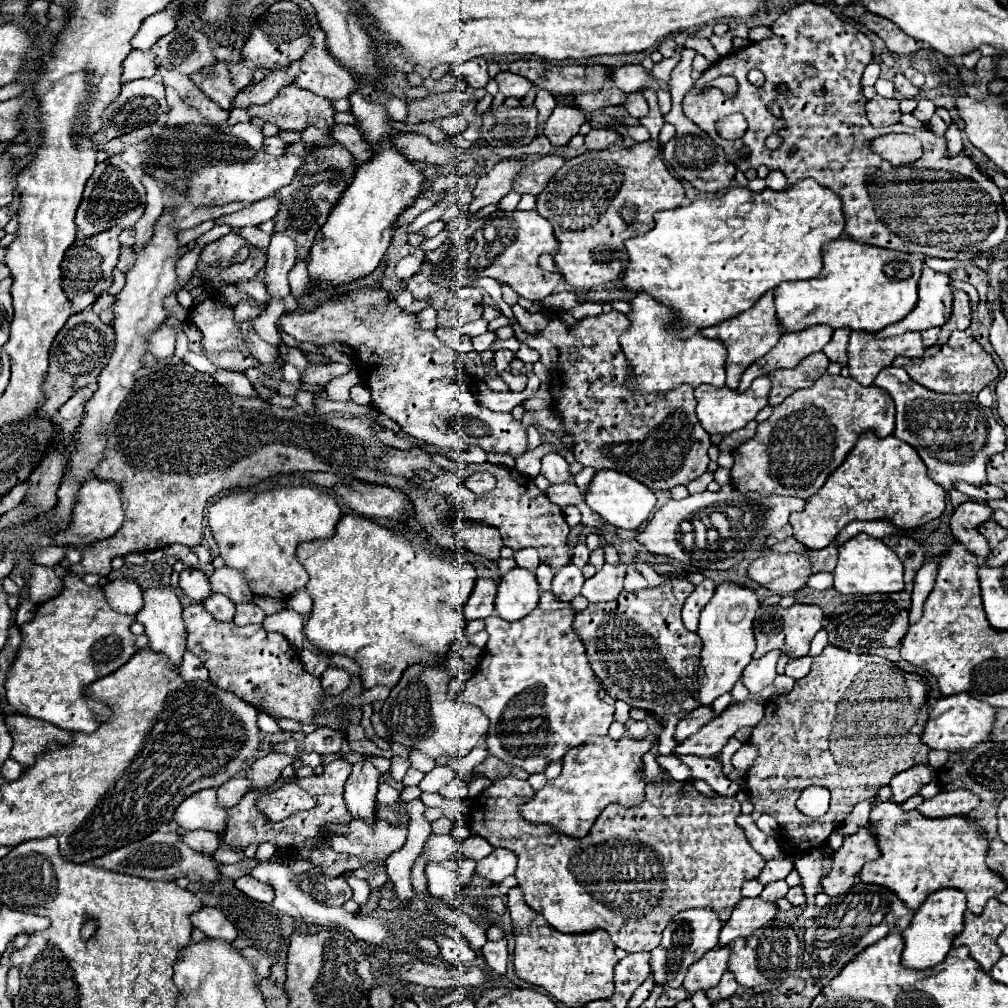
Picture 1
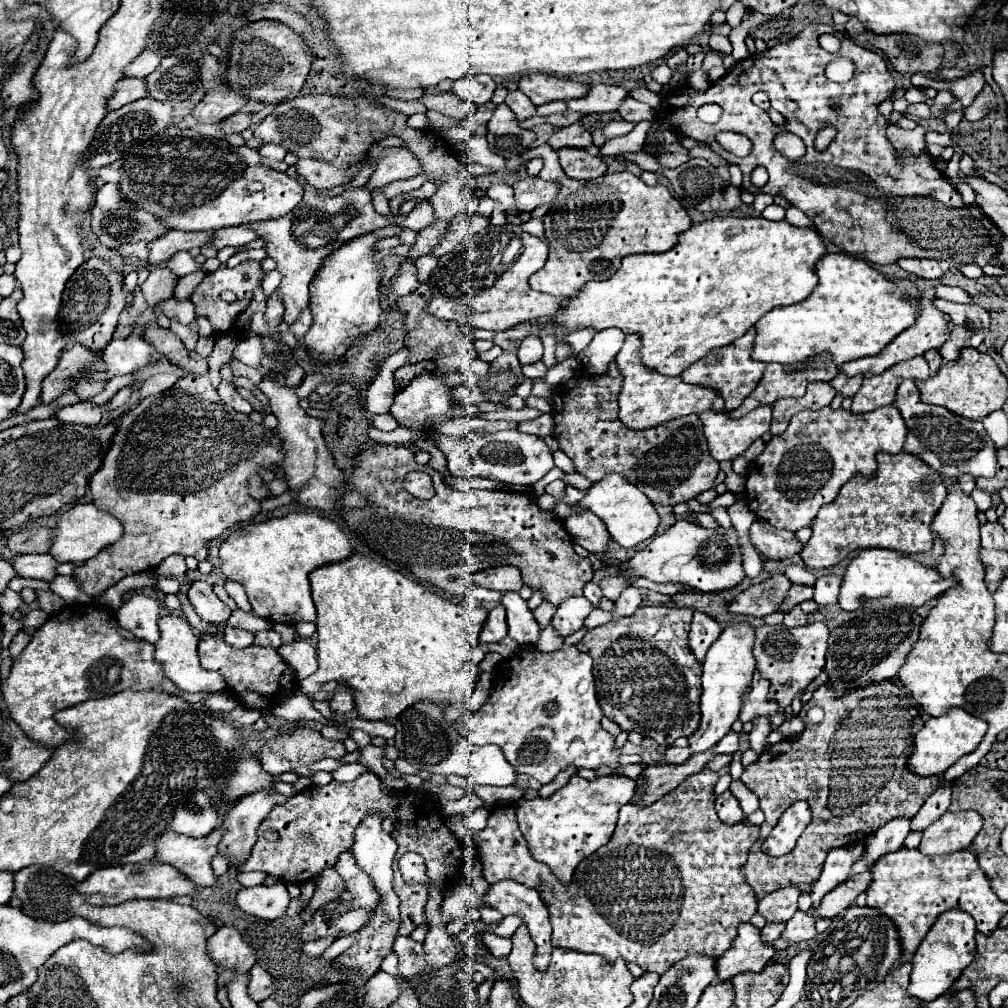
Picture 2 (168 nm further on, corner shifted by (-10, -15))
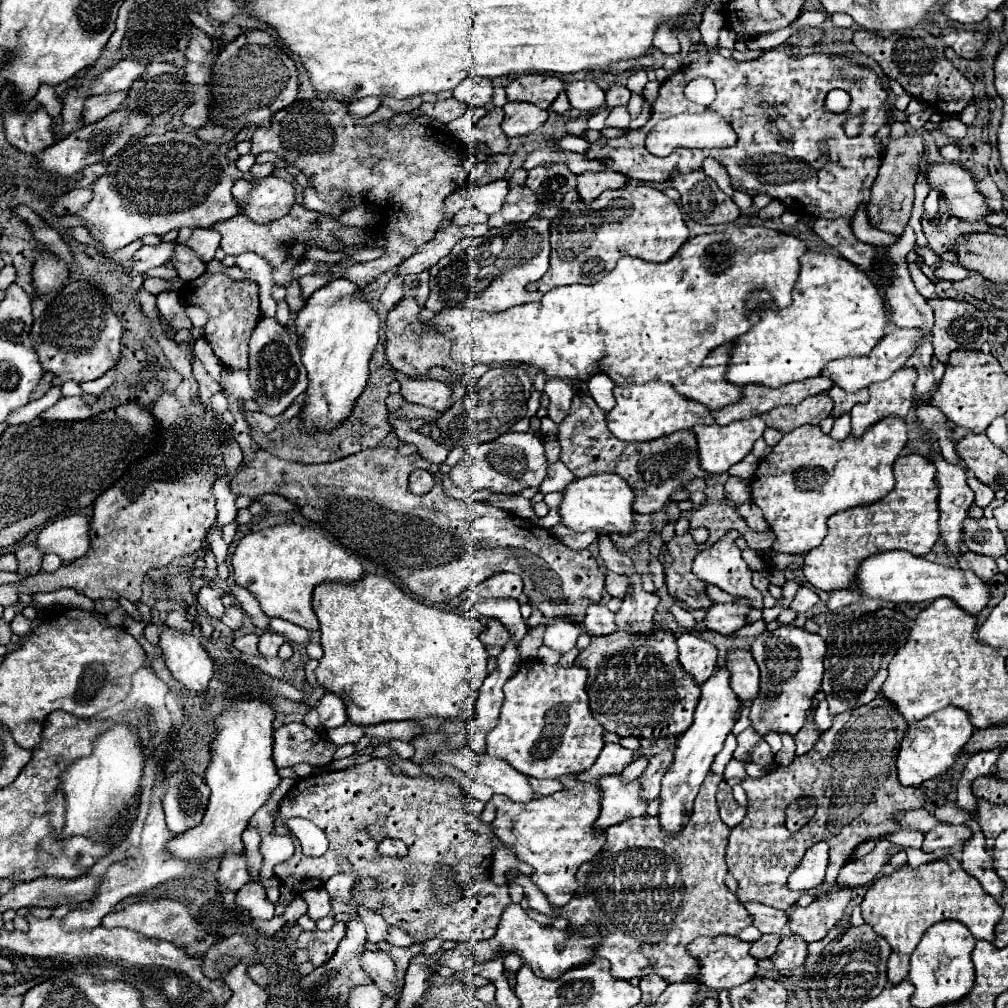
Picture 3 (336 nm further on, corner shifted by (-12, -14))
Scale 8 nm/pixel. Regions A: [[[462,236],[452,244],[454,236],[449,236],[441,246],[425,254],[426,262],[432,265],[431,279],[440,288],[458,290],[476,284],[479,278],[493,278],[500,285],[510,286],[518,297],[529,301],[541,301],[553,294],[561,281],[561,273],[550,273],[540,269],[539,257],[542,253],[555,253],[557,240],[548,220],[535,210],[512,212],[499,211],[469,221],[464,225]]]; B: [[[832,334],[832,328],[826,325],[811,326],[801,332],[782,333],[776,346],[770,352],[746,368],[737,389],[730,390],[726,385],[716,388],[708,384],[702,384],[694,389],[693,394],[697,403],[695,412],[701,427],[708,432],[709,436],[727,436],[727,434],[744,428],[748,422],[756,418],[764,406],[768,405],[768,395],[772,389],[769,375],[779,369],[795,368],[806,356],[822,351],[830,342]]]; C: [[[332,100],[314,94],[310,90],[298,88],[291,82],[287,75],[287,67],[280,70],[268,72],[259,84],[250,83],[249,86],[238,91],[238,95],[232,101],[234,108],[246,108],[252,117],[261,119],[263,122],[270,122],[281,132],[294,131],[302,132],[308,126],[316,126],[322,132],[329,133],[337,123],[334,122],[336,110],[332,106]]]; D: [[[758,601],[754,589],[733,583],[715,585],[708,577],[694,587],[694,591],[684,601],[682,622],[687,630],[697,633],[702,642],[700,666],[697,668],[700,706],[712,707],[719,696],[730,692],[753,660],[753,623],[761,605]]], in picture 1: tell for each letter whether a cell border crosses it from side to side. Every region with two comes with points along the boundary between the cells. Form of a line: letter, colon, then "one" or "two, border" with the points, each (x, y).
A: one
B: two, border (768, 375), (765, 374), (757, 377), (743, 391), (735, 391)
C: two, border (291, 82), (283, 86), (265, 103), (253, 104), (246, 108)
D: two, border (717, 585), (711, 598), (700, 612), (697, 632)

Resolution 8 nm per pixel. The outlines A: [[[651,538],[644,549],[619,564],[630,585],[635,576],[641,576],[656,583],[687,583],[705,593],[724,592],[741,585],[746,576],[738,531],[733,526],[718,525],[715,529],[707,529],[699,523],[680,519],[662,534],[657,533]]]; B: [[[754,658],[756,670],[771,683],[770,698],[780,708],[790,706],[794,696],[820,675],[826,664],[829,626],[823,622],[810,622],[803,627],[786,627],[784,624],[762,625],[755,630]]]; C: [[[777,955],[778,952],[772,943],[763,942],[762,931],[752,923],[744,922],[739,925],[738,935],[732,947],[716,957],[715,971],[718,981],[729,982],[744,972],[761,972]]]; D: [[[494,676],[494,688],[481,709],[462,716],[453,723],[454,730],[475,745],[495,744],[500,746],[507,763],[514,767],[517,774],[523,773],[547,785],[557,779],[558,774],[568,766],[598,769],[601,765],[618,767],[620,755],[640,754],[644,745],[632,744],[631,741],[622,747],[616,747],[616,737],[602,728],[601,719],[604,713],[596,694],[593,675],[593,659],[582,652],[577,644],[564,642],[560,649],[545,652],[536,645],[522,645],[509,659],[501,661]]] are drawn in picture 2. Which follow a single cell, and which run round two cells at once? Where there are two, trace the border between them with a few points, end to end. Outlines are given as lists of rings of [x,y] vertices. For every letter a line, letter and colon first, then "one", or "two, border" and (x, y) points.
A: one
B: one
C: one
D: one

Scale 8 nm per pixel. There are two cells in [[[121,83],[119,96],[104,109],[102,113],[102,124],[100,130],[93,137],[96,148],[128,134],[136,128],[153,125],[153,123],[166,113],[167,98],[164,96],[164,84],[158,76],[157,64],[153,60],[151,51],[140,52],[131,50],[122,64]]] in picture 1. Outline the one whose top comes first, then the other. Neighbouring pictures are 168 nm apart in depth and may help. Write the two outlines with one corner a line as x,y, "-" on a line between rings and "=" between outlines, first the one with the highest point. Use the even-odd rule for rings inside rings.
132,49
128,57
124,59
122,69
121,83
123,85
133,80
158,76
157,64
153,60
151,51
140,52
=
160,76
127,82
127,84
121,87
119,96
102,113
101,128
93,137
95,147
101,148
101,145
106,144
106,142
124,136
124,134
128,134
136,130
136,128
152,126
168,110
166,103
167,98
164,96
164,84
162,84

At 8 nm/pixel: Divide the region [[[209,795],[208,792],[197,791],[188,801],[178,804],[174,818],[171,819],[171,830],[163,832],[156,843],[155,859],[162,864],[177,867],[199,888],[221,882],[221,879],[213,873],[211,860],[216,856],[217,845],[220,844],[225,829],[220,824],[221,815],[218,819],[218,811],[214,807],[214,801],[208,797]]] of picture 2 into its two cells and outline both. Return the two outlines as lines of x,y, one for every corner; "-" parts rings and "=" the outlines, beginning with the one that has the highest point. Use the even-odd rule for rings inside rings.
197,791
188,801
178,804
171,819
171,830
192,838
210,835
220,825
221,815
218,819
218,811
209,795
208,792
=
221,824
202,838
188,837
174,830
165,831
157,840
155,859
177,867
199,888
217,885
221,879
213,873
211,860
216,856
224,832

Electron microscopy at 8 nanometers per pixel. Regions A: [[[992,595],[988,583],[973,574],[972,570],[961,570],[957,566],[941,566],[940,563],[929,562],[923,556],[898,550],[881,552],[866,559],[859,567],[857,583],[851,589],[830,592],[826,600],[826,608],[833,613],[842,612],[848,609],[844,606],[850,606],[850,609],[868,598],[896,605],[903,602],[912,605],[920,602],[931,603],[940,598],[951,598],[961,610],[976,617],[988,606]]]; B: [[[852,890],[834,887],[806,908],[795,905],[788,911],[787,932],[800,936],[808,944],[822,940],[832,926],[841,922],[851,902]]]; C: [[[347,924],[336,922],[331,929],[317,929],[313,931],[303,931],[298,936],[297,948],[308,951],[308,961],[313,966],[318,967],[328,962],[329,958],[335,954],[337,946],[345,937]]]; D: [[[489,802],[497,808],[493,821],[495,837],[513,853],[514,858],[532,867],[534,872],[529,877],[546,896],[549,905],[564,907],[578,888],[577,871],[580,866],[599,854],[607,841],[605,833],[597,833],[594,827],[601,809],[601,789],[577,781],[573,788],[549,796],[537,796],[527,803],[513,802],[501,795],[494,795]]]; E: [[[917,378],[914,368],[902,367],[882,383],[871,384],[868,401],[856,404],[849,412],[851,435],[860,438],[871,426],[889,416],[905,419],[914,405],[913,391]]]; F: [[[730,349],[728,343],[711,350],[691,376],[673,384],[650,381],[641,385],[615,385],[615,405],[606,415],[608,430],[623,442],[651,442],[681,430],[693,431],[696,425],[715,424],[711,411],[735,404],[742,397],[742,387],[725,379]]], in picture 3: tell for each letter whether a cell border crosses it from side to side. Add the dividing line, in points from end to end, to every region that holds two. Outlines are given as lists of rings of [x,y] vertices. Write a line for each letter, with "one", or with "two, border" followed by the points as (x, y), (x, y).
A: one
B: one
C: one
D: one
E: one
F: two, border (673, 384), (673, 387), (682, 395), (702, 403), (711, 410)

